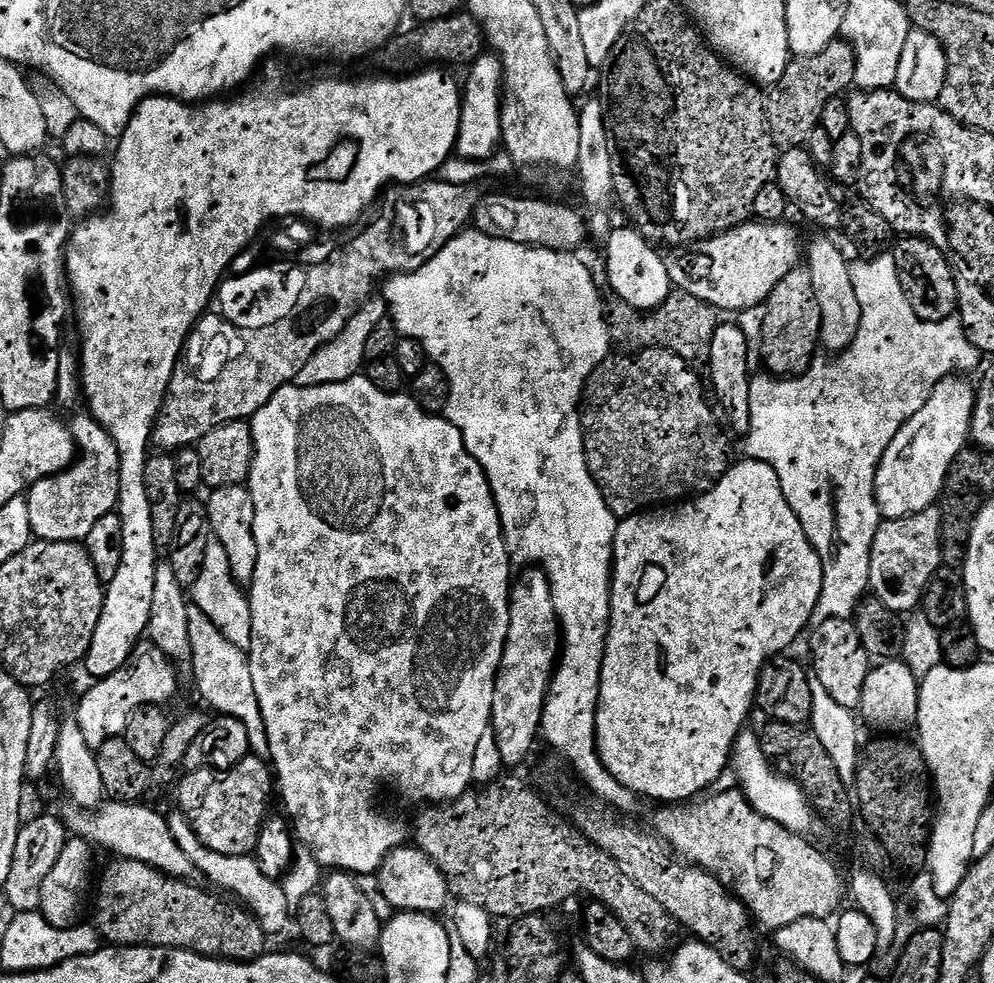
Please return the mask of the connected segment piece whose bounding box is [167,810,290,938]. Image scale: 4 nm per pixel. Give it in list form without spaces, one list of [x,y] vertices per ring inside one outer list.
[[[179,810],[173,812],[173,816],[167,817],[170,834],[174,834],[178,846],[182,846],[182,850],[186,850],[186,858],[190,858],[190,862],[194,862],[197,873],[201,877],[204,875],[209,880],[209,882],[207,881],[209,885],[217,884],[217,886],[212,886],[233,892],[233,894],[228,894],[235,897],[241,905],[247,907],[269,937],[276,938],[279,932],[284,932],[287,928],[290,928],[290,905],[281,881],[266,878],[266,874],[262,874],[262,870],[258,870],[252,856],[227,856],[210,850],[197,838],[196,831],[192,829],[192,823],[188,821],[188,817]]]

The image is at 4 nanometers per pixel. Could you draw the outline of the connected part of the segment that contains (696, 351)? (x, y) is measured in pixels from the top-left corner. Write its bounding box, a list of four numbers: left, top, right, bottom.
[606,290,718,362]

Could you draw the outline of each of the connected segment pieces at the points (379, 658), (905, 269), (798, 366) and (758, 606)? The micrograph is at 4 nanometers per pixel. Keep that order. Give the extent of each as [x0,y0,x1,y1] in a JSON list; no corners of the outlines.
[[246,374,514,878],[890,236,957,324],[761,266,822,378],[596,460,822,802]]

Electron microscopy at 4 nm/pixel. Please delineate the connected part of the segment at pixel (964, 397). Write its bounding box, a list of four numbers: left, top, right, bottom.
[876,374,976,520]

